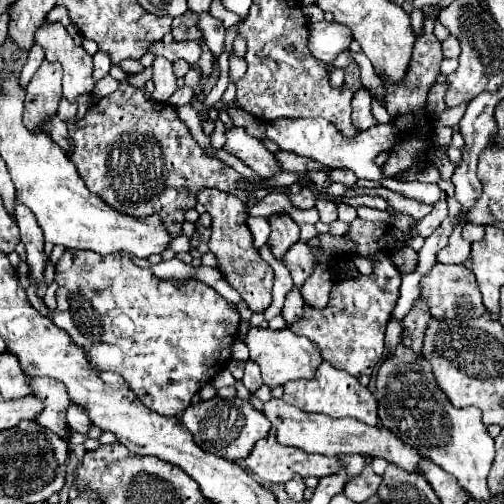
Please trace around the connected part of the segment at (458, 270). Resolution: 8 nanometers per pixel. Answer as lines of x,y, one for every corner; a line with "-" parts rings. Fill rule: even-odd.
437,263
435,269
423,279
421,297
429,301
429,309
433,317
447,317
447,319
471,319
479,317
485,307
481,303
479,285
475,281
475,275
465,265
443,265

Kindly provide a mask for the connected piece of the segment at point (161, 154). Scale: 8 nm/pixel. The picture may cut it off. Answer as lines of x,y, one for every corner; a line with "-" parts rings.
121,83
115,93
103,97
99,103
93,103
81,119
69,121
67,129
69,139
73,141
73,153
69,155
69,159
75,163
91,193
99,195
109,207
125,215
149,217
157,213
171,237
183,235
181,225
185,221
185,211
195,209
197,189
215,187
221,191
233,191
241,181
241,175
235,169
215,157
209,157
197,145
197,141
191,137
185,123
179,121
171,105
147,101
143,93
129,83

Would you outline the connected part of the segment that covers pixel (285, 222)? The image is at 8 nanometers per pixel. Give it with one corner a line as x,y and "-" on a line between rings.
277,211
273,215
267,217
269,225
271,225
271,237
269,237
269,245
273,247
273,255
277,259
283,257
283,253
299,241
299,225
291,219
289,213
285,211

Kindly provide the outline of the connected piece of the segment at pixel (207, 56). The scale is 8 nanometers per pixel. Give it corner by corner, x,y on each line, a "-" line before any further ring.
203,45
203,53
201,53
199,61
197,61
195,65
191,65
191,67
199,67
199,69
201,69
201,83
205,83
205,77
211,73
211,65
213,65
213,61
215,61
213,53

